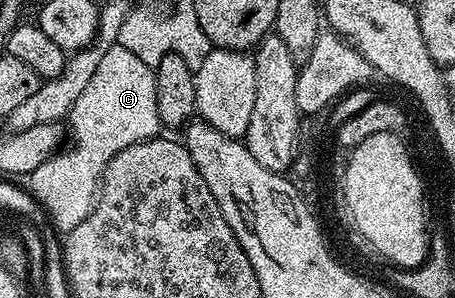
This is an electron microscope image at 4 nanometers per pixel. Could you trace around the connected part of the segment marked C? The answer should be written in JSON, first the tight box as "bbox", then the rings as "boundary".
{"bbox":[28,45,159,235],"boundary":[[[113,45],[104,51],[96,75],[92,75],[88,87],[80,91],[80,99],[70,108],[69,121],[68,133],[74,136],[74,146],[63,148],[40,163],[28,177],[30,193],[45,210],[49,224],[62,235],[70,233],[72,227],[80,227],[92,211],[106,164],[129,145],[159,136],[154,70],[127,48]]]}

